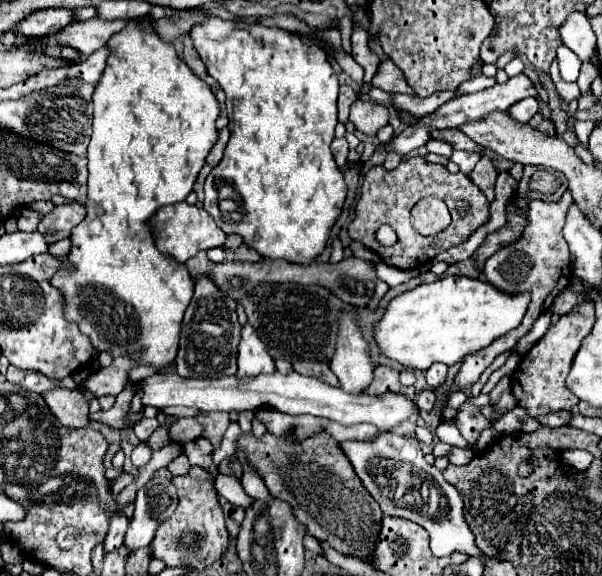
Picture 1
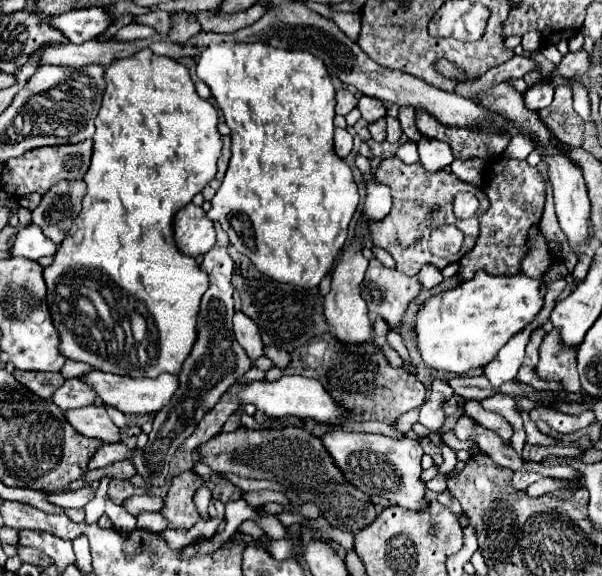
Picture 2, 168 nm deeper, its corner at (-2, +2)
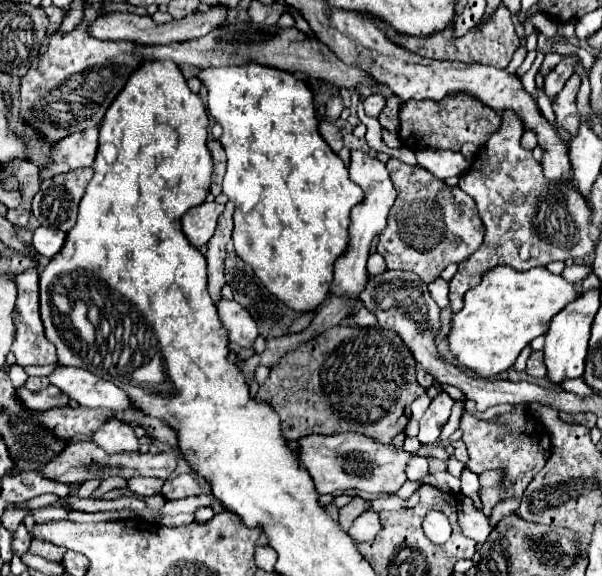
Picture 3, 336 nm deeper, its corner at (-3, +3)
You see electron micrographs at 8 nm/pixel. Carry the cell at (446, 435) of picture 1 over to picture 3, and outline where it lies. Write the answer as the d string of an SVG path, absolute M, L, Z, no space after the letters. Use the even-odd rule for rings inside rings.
M465 468L465 472L461 472L461 494L469 496L477 510L482 510L482 502L479 499L479 478L469 468Z

